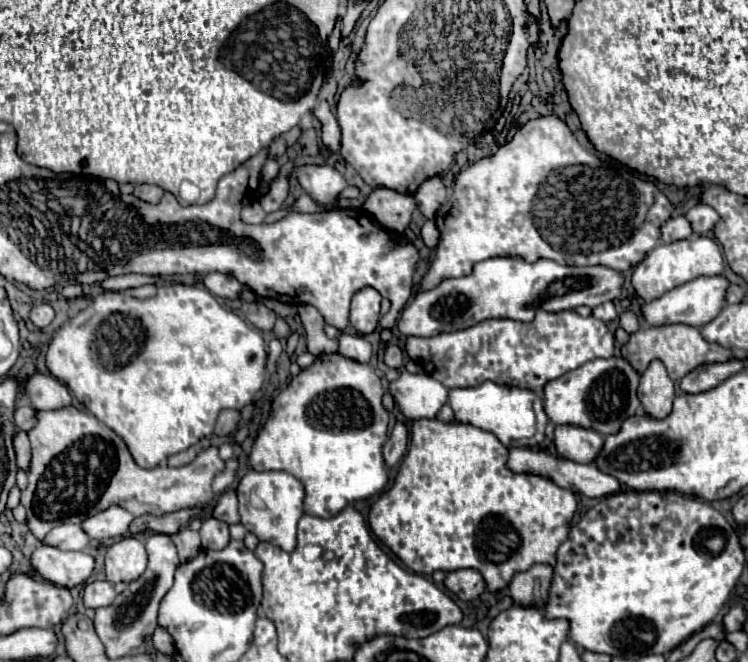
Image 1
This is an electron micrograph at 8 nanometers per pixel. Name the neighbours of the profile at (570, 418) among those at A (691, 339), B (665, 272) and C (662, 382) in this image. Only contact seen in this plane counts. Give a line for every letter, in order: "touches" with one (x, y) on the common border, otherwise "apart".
A: touches (629, 364)
B: apart
C: touches (637, 394)

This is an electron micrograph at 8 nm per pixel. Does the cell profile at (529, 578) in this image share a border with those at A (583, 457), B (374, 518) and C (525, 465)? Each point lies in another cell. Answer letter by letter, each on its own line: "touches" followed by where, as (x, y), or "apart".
A: apart
B: touches (526, 569)
C: apart

